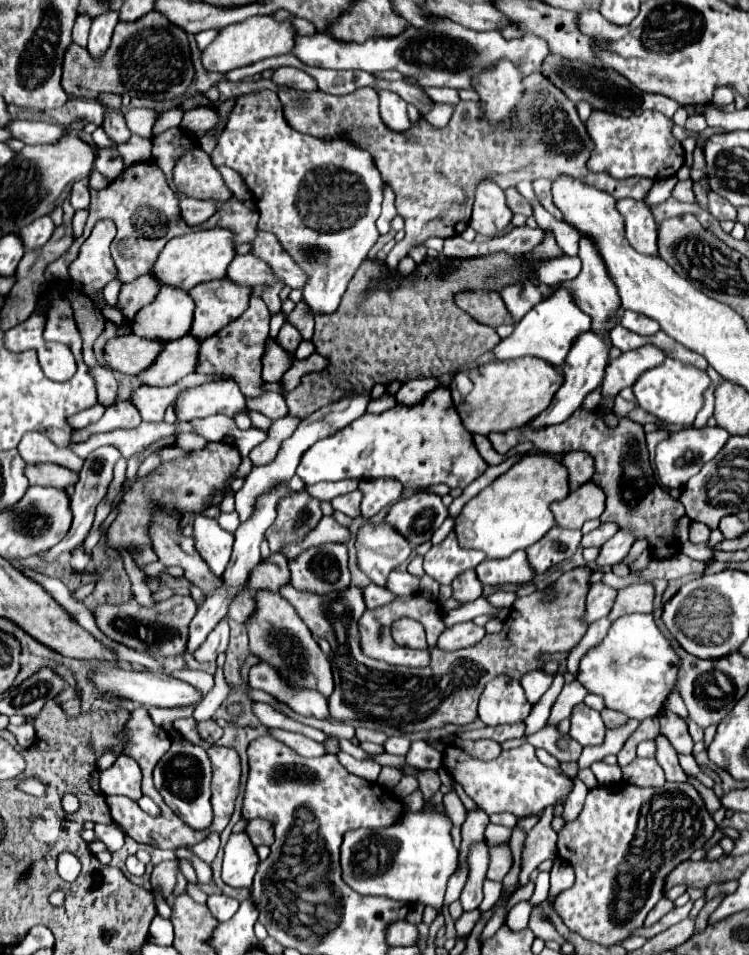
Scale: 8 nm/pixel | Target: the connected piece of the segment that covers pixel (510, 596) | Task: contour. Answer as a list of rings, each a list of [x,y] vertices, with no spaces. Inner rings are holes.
[[[495,592],[491,594],[487,600],[493,604],[493,606],[499,606],[499,608],[509,608],[513,602],[515,602],[515,592]]]

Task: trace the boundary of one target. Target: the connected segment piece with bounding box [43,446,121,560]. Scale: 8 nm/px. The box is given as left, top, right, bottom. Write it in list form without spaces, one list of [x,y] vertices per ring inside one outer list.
[[[103,446],[103,448],[97,448],[95,452],[91,452],[91,456],[87,456],[85,460],[85,466],[83,470],[79,472],[79,482],[75,486],[75,494],[71,496],[71,510],[73,510],[73,524],[67,532],[67,536],[55,544],[55,548],[51,548],[47,554],[43,554],[45,560],[57,560],[63,552],[69,552],[73,550],[77,544],[81,544],[93,524],[93,516],[95,516],[95,508],[97,504],[103,500],[103,496],[107,494],[107,486],[109,482],[113,480],[113,468],[115,468],[115,462],[121,458],[121,452],[115,448],[115,446]]]

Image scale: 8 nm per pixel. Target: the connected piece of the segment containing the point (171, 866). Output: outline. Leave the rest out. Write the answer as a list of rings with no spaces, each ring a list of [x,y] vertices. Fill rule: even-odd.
[[[177,860],[173,862],[161,862],[153,868],[153,874],[151,874],[151,882],[153,886],[161,884],[163,888],[163,896],[171,896],[173,894],[173,886],[175,886],[175,874],[177,874]]]

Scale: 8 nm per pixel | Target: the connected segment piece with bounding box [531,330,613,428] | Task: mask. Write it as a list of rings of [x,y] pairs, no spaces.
[[[585,332],[583,336],[579,336],[579,340],[575,340],[575,344],[571,346],[571,352],[567,354],[567,360],[563,364],[563,368],[559,368],[563,372],[563,386],[559,388],[559,392],[555,394],[555,400],[551,400],[549,408],[545,412],[541,412],[531,424],[533,428],[541,428],[541,426],[549,426],[549,424],[559,424],[565,422],[585,400],[585,396],[601,386],[601,378],[609,360],[609,350],[611,350],[611,338],[609,334],[599,334],[599,332]]]

